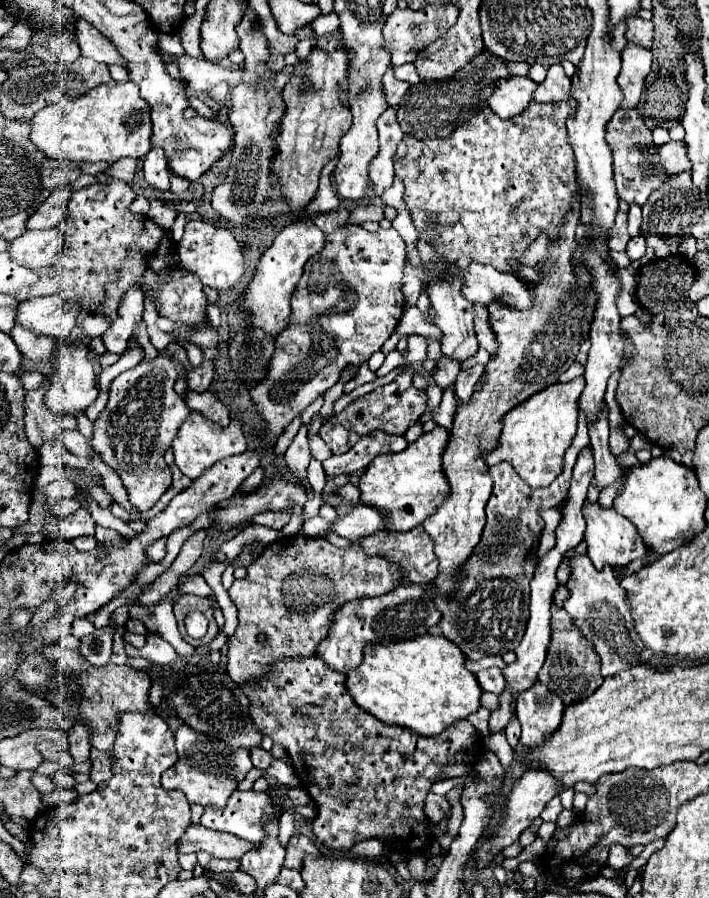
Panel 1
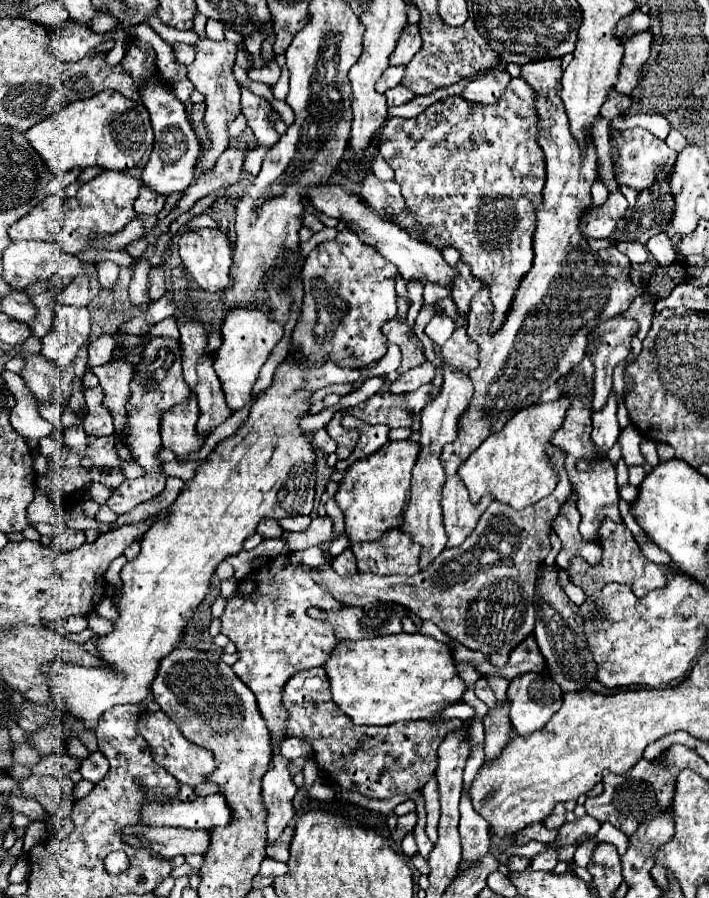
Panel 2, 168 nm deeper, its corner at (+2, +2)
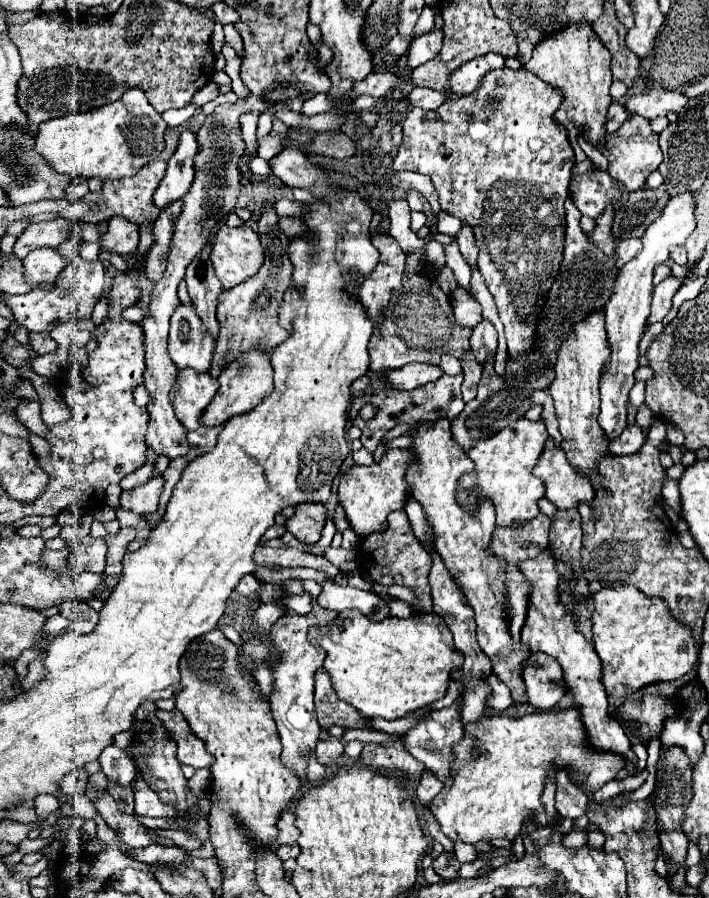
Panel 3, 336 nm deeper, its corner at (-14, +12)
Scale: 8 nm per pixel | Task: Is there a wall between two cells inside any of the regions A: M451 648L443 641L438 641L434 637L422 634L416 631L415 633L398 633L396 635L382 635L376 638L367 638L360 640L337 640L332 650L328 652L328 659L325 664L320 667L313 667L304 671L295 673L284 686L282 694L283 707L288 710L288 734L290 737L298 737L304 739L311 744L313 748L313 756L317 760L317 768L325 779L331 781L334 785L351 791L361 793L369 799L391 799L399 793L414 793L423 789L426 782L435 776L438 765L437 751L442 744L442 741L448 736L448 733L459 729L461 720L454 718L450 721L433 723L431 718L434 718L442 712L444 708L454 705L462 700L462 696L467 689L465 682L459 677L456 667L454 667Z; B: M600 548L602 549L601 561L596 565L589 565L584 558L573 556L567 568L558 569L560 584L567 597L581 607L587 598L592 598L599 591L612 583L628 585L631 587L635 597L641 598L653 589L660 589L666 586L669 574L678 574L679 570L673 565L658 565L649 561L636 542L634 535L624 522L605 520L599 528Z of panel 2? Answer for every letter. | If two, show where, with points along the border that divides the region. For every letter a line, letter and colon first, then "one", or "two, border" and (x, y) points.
A: two, border (323, 665), (331, 700), (355, 724), (384, 725), (399, 720), (430, 720)
B: two, border (566, 568), (567, 577), (575, 585), (579, 586), (588, 597)

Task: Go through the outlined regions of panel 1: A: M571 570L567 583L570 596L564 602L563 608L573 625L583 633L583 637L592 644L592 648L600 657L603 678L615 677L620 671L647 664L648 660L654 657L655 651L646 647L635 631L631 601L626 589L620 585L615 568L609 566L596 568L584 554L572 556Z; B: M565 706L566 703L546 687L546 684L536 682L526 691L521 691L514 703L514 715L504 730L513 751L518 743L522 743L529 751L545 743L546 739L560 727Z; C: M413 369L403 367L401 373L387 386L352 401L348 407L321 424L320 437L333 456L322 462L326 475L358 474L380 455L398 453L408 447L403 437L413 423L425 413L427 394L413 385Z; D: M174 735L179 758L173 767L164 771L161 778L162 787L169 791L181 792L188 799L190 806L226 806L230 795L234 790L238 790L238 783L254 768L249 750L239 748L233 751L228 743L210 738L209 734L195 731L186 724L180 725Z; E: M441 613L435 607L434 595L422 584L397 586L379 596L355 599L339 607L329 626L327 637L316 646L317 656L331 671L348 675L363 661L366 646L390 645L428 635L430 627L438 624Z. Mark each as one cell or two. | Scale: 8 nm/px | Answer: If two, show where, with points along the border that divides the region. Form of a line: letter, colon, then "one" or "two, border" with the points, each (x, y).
A: one
B: two, border (514, 713), (521, 727), (518, 738), (519, 742)
C: two, border (402, 436), (373, 430), (364, 434), (344, 453), (333, 456)
D: one
E: one

